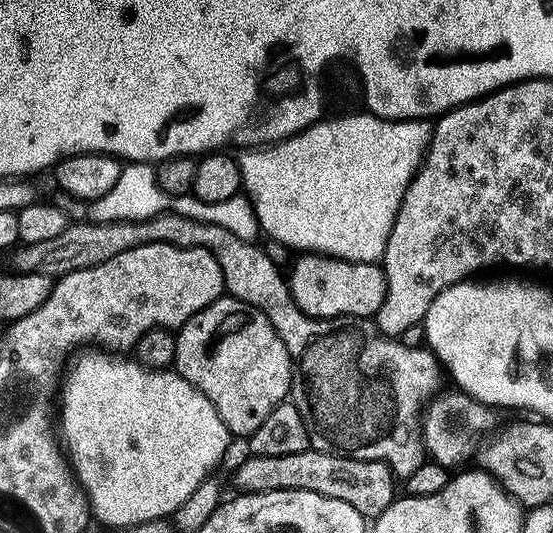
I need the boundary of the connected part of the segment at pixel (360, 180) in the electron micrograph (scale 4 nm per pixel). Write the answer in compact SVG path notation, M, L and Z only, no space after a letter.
M343 112L338 116L328 116L322 121L313 123L299 134L285 138L281 142L272 142L270 146L262 148L243 148L238 151L239 167L243 177L245 196L253 204L255 215L259 221L260 231L268 239L281 243L295 252L314 252L325 254L328 258L343 258L347 262L378 263L385 252L385 244L389 240L389 232L393 228L393 220L399 211L401 200L407 191L407 185L419 171L423 157L427 154L427 146L431 142L433 126L430 121L421 118L410 120L396 120L393 118L379 118L370 112Z

